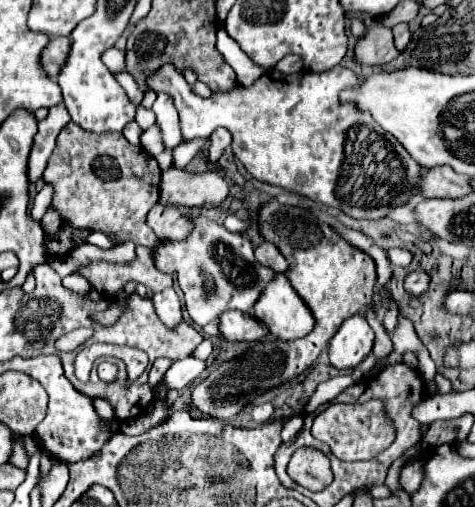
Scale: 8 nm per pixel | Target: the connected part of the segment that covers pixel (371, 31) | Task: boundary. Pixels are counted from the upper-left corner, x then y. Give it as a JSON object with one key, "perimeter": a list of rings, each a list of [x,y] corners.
{"perimeter":[[[373,23],[365,29],[365,35],[355,43],[355,63],[359,65],[385,65],[393,61],[399,51],[393,45],[393,33],[383,23]]]}

